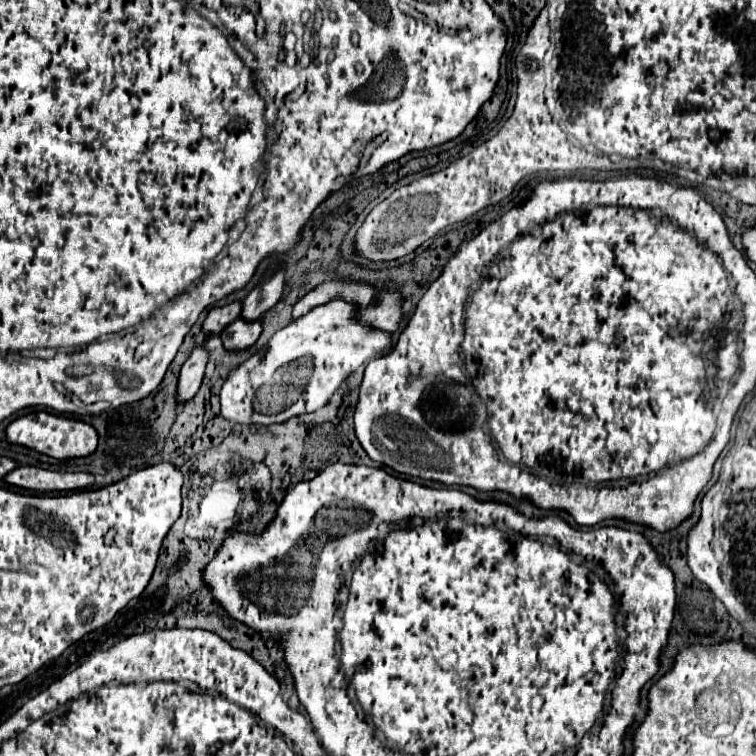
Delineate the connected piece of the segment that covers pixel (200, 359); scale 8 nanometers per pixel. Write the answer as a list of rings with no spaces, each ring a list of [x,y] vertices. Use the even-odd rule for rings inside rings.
[[[196,346],[190,358],[186,360],[186,364],[182,366],[180,380],[178,380],[178,400],[180,402],[194,398],[194,394],[198,392],[202,378],[204,378],[208,358],[210,358],[210,350],[206,346]]]

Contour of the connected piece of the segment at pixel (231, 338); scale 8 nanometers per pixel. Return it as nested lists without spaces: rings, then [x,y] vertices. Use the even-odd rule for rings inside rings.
[[[236,318],[230,326],[222,330],[222,342],[228,350],[242,350],[252,346],[262,332],[262,318],[258,320],[246,320],[246,318]]]

